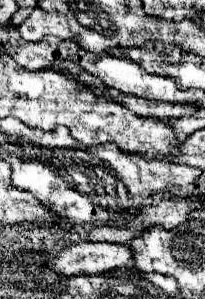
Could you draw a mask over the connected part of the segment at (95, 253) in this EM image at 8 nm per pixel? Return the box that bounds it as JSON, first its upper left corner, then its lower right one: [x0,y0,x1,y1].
[52,243,132,275]

